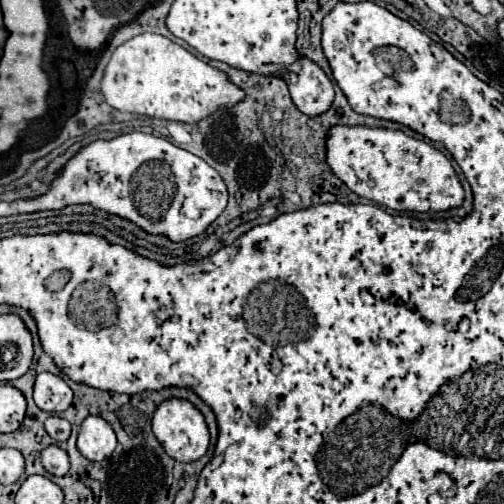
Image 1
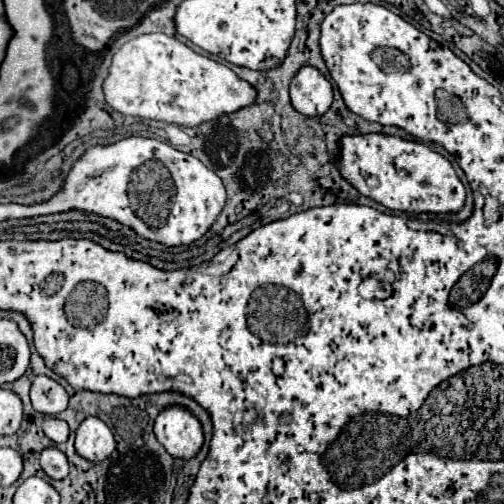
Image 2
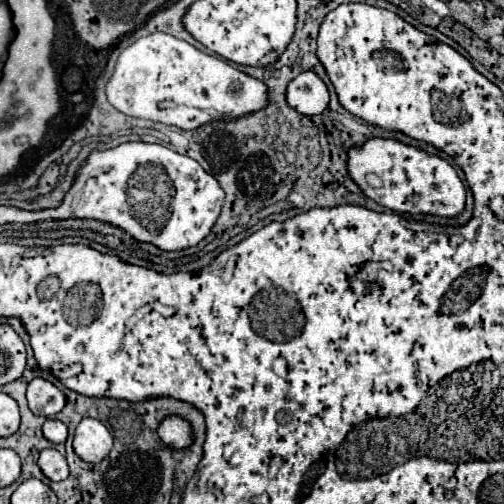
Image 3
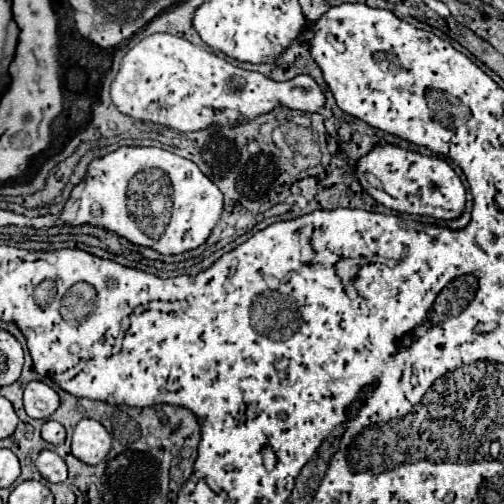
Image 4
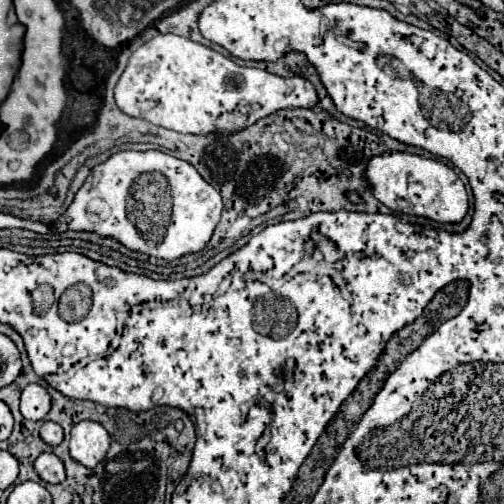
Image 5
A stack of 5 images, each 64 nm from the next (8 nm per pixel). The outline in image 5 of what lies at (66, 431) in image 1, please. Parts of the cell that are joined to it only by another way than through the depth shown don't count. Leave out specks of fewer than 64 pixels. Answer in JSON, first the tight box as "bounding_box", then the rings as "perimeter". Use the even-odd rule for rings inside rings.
{"bounding_box":[40,422,64,446],"perimeter":[[[44,422],[40,428],[40,438],[50,446],[58,446],[64,440],[64,430],[56,422]]]}

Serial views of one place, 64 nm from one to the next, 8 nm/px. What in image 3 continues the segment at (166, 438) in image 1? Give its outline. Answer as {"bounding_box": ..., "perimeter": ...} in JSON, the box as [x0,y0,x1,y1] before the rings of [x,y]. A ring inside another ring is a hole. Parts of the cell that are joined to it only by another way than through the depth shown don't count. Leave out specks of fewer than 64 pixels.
{"bounding_box":[158,416,192,448],"perimeter":[[[166,416],[160,422],[158,436],[170,448],[188,448],[188,444],[192,444],[192,428],[188,428],[184,420],[176,420],[176,416]]]}

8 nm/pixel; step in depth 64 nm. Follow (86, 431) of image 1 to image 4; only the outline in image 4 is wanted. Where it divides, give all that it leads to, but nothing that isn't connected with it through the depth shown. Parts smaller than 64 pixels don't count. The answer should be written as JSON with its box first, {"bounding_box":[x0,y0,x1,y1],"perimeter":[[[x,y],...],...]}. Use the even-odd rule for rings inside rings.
{"bounding_box":[72,420,112,466],"perimeter":[[[80,420],[80,424],[74,428],[74,436],[72,436],[72,454],[94,466],[98,464],[112,446],[112,436],[108,434],[108,430],[98,422],[98,420]]]}

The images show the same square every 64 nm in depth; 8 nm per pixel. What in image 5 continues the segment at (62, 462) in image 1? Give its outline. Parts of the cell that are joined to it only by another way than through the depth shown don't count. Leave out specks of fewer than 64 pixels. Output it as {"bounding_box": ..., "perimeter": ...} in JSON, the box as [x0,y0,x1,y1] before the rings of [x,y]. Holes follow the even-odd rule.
{"bounding_box":[34,452,66,484],"perimeter":[[[44,452],[36,458],[34,462],[34,468],[38,472],[38,476],[48,482],[48,484],[60,484],[66,480],[66,472],[64,472],[64,464],[62,460],[52,454],[52,452]]]}

